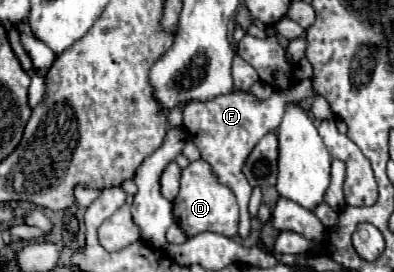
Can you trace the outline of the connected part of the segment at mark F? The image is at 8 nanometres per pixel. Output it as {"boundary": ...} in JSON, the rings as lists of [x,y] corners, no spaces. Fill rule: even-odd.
{"boundary":[[[311,79],[299,81],[289,89],[289,93],[273,93],[267,101],[257,101],[249,93],[231,93],[221,95],[211,101],[193,101],[183,109],[183,127],[187,129],[191,141],[199,147],[201,157],[213,167],[219,183],[227,185],[239,203],[241,209],[241,221],[239,221],[239,237],[247,239],[251,235],[251,215],[249,215],[249,197],[251,197],[251,185],[243,175],[243,163],[257,145],[257,141],[267,135],[269,131],[275,131],[281,123],[281,117],[285,113],[285,105],[289,101],[301,101],[307,103],[313,97],[313,85]]]}

